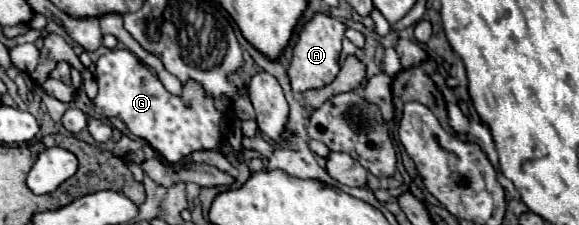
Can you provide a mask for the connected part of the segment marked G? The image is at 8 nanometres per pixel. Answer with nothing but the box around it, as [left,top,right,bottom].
[94,48,230,164]

